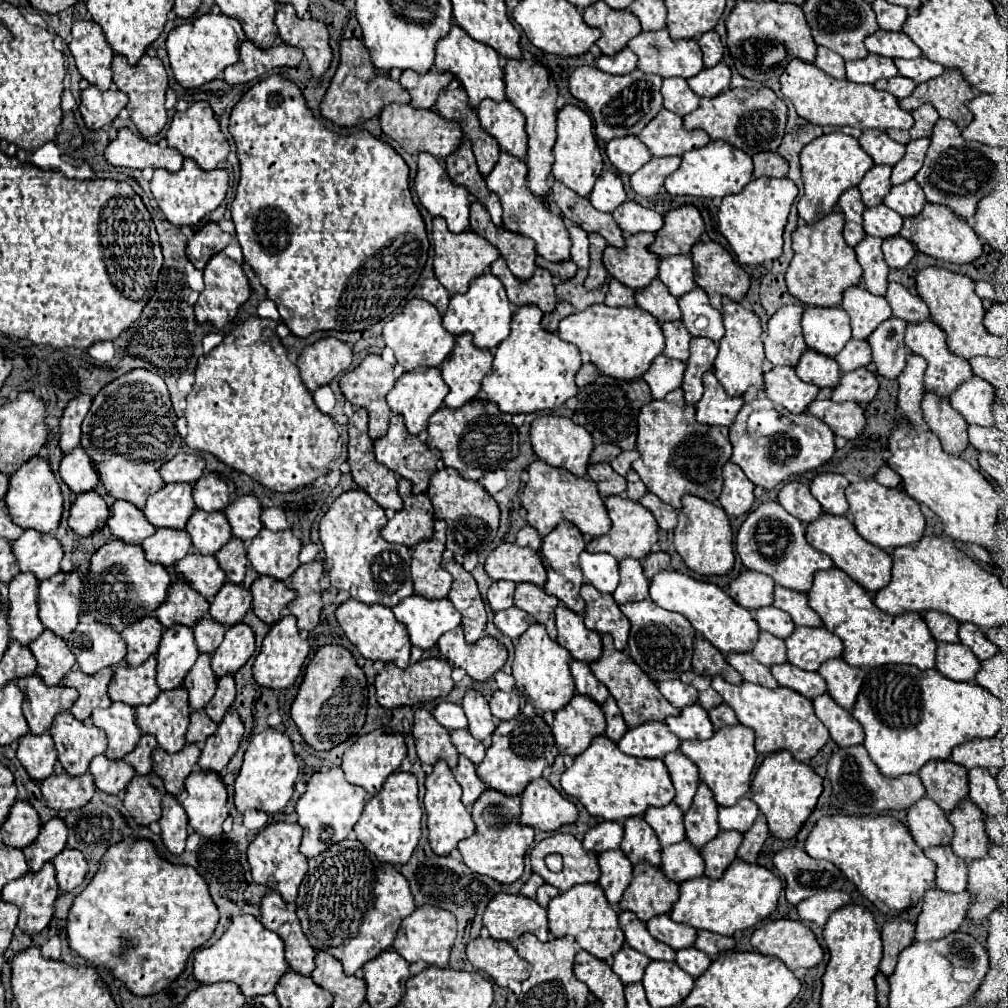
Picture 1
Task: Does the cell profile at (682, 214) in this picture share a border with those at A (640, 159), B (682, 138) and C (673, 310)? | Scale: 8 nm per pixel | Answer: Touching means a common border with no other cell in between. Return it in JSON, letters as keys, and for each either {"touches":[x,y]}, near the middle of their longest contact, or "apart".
{"A":"apart","B":"apart","C":"apart"}

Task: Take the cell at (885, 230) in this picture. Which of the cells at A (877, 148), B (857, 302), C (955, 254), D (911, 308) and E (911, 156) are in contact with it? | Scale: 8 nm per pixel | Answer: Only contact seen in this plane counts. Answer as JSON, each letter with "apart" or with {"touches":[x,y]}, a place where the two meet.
{"A":"apart","B":"apart","C":{"touches":[901,227]},"D":"apart","E":"apart"}

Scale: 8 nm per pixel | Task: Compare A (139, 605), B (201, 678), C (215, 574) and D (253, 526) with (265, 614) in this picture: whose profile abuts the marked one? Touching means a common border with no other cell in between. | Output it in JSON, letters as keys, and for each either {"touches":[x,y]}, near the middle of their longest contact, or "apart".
{"A":"apart","B":"apart","C":"apart","D":"apart"}

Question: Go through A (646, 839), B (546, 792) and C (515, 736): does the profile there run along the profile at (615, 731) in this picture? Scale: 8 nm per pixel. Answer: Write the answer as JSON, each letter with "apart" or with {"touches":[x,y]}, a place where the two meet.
{"A":"apart","B":"apart","C":"apart"}

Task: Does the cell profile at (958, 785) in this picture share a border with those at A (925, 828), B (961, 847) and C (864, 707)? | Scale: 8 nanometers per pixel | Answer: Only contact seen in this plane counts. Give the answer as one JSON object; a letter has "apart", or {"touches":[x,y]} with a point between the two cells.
{"A":{"touches":[936,804]},"B":{"touches":[957,805]},"C":{"touches":[932,761]}}

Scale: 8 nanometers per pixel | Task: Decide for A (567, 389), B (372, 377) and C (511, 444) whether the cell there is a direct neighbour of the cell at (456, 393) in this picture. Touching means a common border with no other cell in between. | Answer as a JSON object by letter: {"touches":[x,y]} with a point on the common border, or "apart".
{"A":{"touches":[489,371]},"B":"apart","C":{"touches":[460,406]}}

